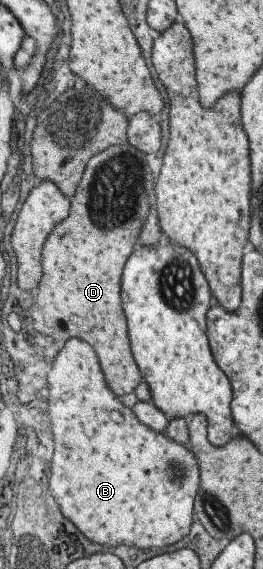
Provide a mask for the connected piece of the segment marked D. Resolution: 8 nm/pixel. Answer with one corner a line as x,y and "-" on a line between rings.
127,141
103,149
86,162
76,191
70,199
68,215
60,220
44,240
41,249
41,276
38,293
30,308
31,328
52,337
58,343
78,338
93,347
108,389
114,395
133,393
140,383
141,373
132,357
127,325
120,307
120,275
126,259
132,253
138,231
148,215
155,178
150,171
146,154
134,149

